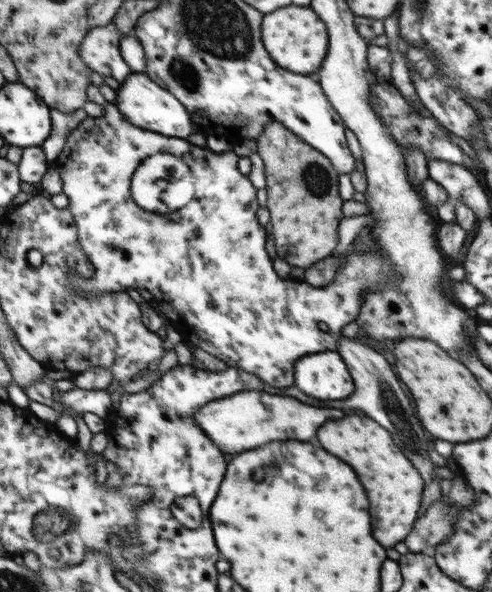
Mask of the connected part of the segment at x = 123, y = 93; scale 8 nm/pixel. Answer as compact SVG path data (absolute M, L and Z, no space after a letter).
M132 72L121 82L120 88L115 91L115 105L121 109L129 123L135 127L153 130L153 132L159 132L163 136L173 136L177 139L187 139L187 136L194 132L192 128L196 121L187 113L185 106L171 92L167 91L166 88L161 88L146 74Z

